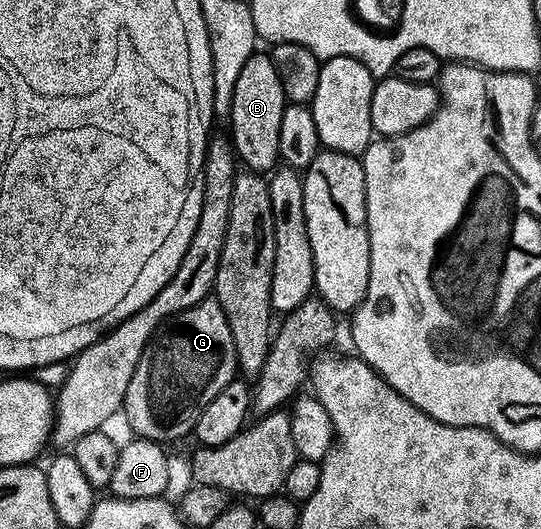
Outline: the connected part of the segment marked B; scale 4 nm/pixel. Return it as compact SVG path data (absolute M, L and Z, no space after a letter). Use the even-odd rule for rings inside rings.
M252 52L239 72L238 81L234 83L233 105L227 118L232 124L232 147L236 150L239 164L245 170L264 175L277 168L280 161L278 134L282 128L282 111L285 104L286 98L282 91L278 67L274 67L267 52Z

